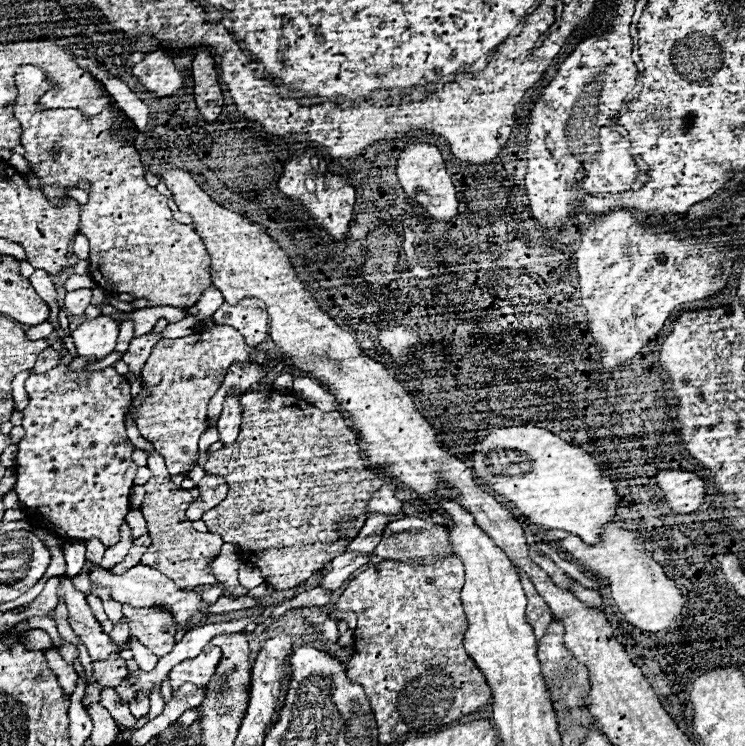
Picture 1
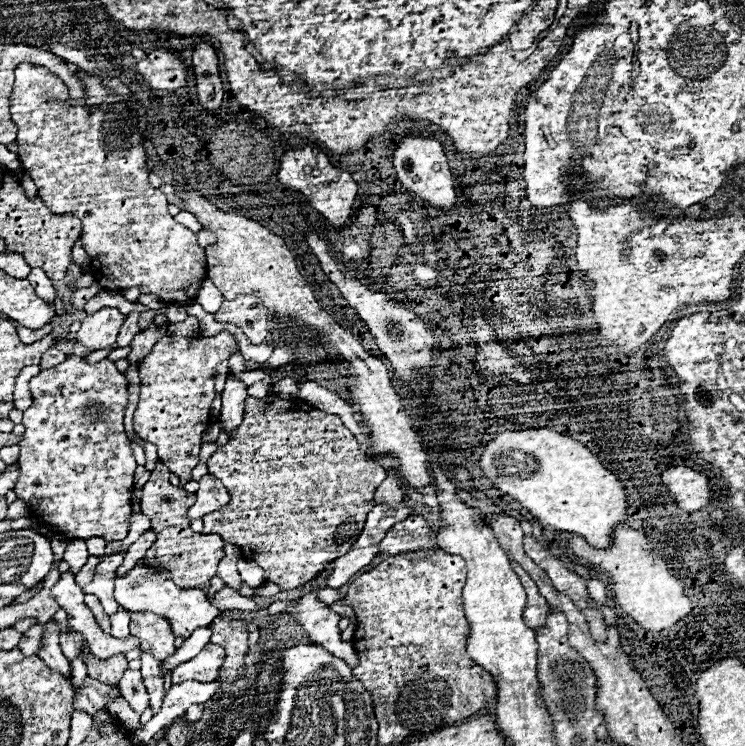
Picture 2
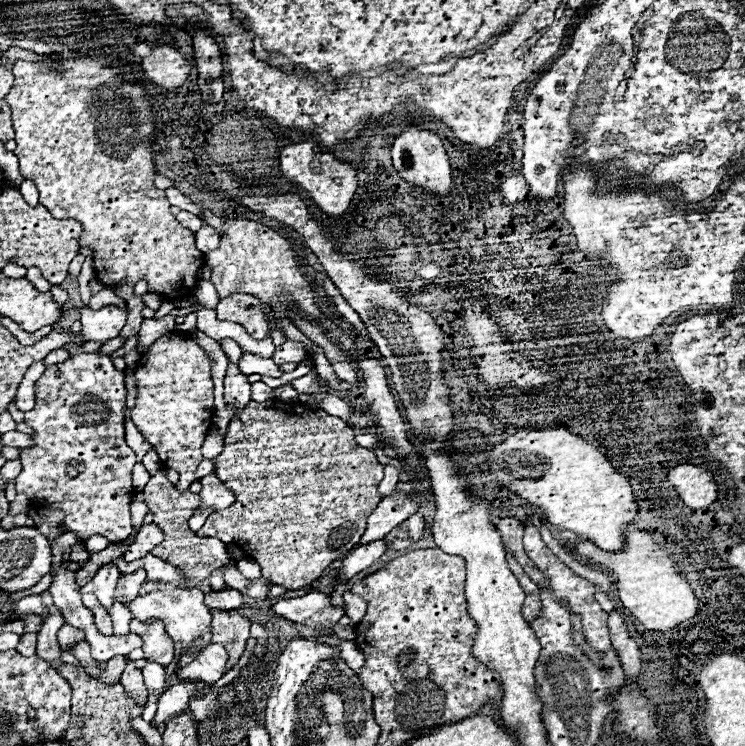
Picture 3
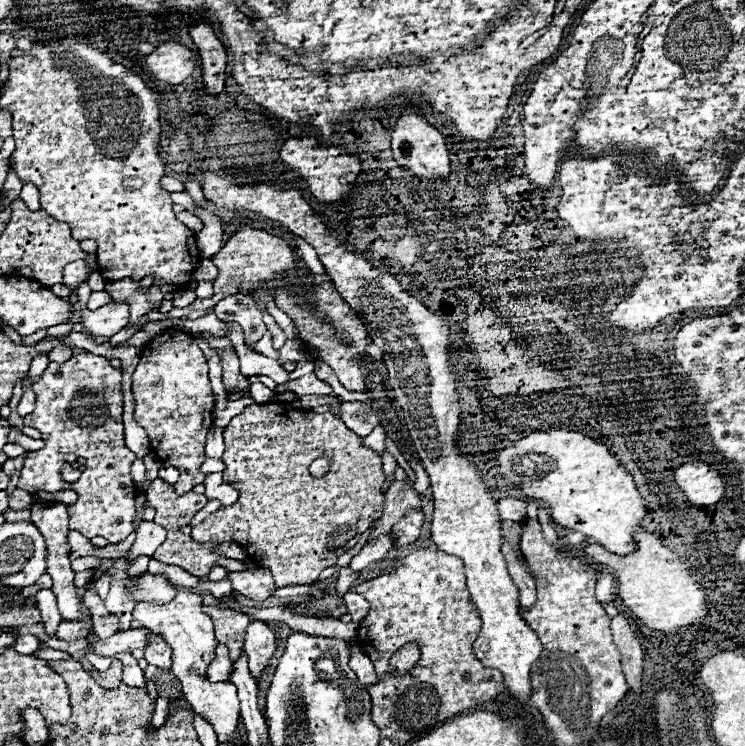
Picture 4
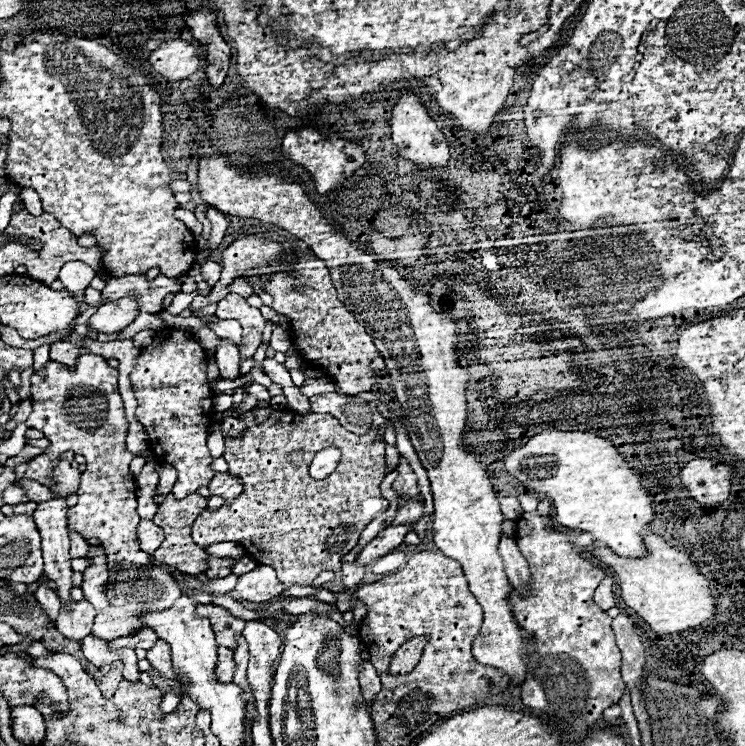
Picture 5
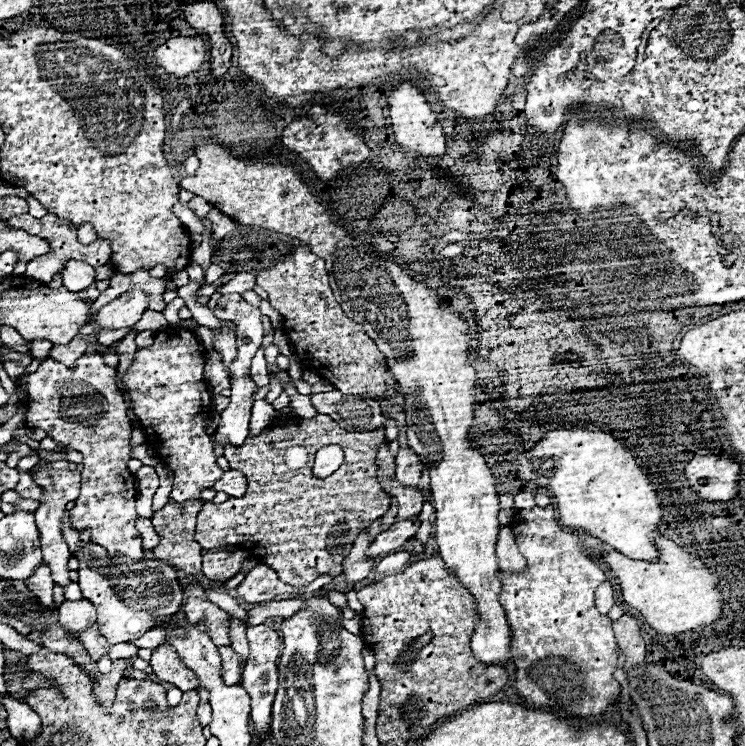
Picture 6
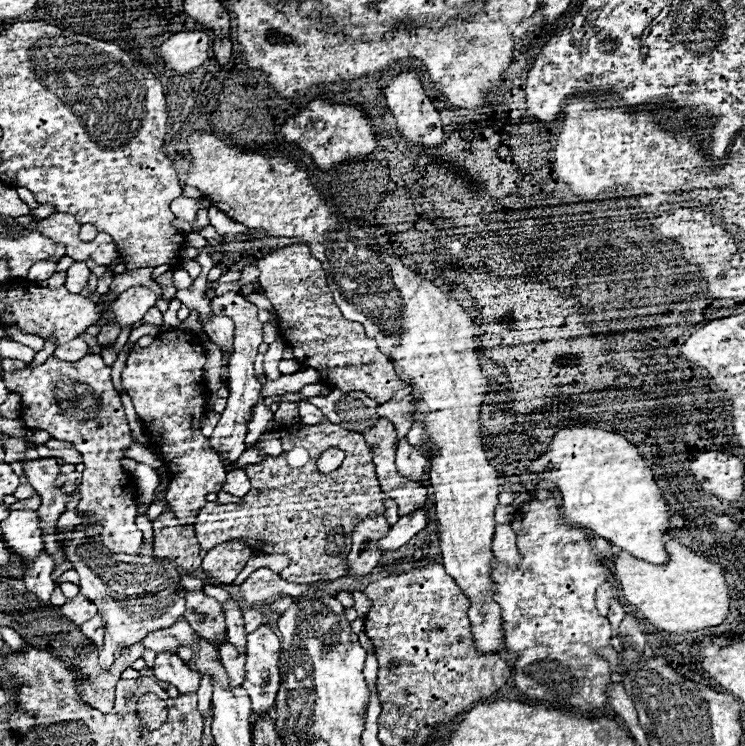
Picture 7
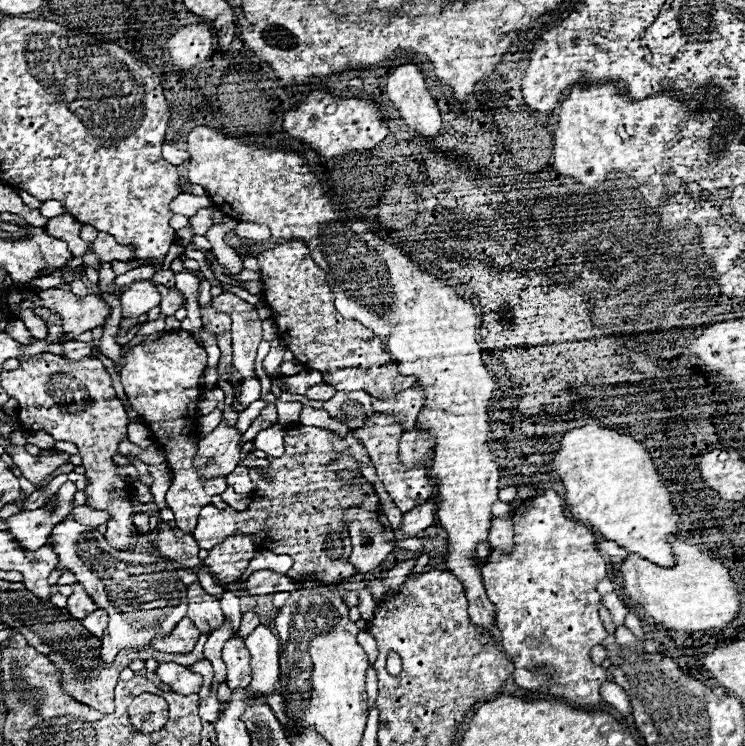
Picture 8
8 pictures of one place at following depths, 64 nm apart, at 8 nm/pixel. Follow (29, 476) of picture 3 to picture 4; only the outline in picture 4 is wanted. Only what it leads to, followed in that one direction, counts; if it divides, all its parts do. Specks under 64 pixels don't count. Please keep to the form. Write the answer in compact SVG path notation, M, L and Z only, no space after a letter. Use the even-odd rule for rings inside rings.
M90 352L76 354L66 364L50 362L44 374L32 384L36 394L36 410L24 418L24 424L42 432L42 440L46 446L42 450L30 452L22 466L22 476L18 482L20 490L46 490L46 492L60 492L60 490L74 490L78 494L78 502L68 506L70 516L70 530L78 530L86 538L102 536L108 544L120 544L130 536L136 526L136 486L130 478L130 466L134 462L134 454L124 446L124 426L122 426L122 390L120 390L122 372L112 368L110 362L102 356ZM66 454L76 454L86 458L86 470L82 472L76 484L62 482L60 466L64 464Z

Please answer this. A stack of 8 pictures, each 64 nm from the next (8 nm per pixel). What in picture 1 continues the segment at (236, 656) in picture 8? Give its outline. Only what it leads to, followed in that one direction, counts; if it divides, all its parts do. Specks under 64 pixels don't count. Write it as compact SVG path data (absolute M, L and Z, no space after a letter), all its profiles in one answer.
M206 644L206 648L192 660L184 660L170 672L170 684L172 688L180 688L184 682L192 682L196 686L204 686L210 682L212 674L216 672L216 666L220 664L222 650L214 644Z

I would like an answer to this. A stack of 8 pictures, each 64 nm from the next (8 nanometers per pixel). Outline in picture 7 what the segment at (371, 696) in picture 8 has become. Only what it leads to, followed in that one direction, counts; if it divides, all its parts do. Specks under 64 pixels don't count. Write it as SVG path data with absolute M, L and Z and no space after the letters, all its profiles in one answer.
M368 654L366 666L364 666L364 676L366 676L368 688L372 692L376 688L376 678L378 678L378 664L376 664L376 656L374 654Z

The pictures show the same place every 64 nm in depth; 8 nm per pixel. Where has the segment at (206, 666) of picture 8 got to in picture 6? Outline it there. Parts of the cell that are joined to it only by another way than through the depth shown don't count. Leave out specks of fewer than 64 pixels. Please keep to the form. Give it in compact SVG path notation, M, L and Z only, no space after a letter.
M198 688L200 694L200 704L198 704L198 718L202 722L202 726L210 724L210 704L208 704L208 692L204 688Z

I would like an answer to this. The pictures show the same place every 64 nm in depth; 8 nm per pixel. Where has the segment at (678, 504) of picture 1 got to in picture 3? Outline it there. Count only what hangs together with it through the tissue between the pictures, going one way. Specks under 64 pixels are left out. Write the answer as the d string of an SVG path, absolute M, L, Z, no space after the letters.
M680 464L670 470L668 480L678 490L686 506L694 510L708 508L718 498L718 486L710 470L694 464Z

